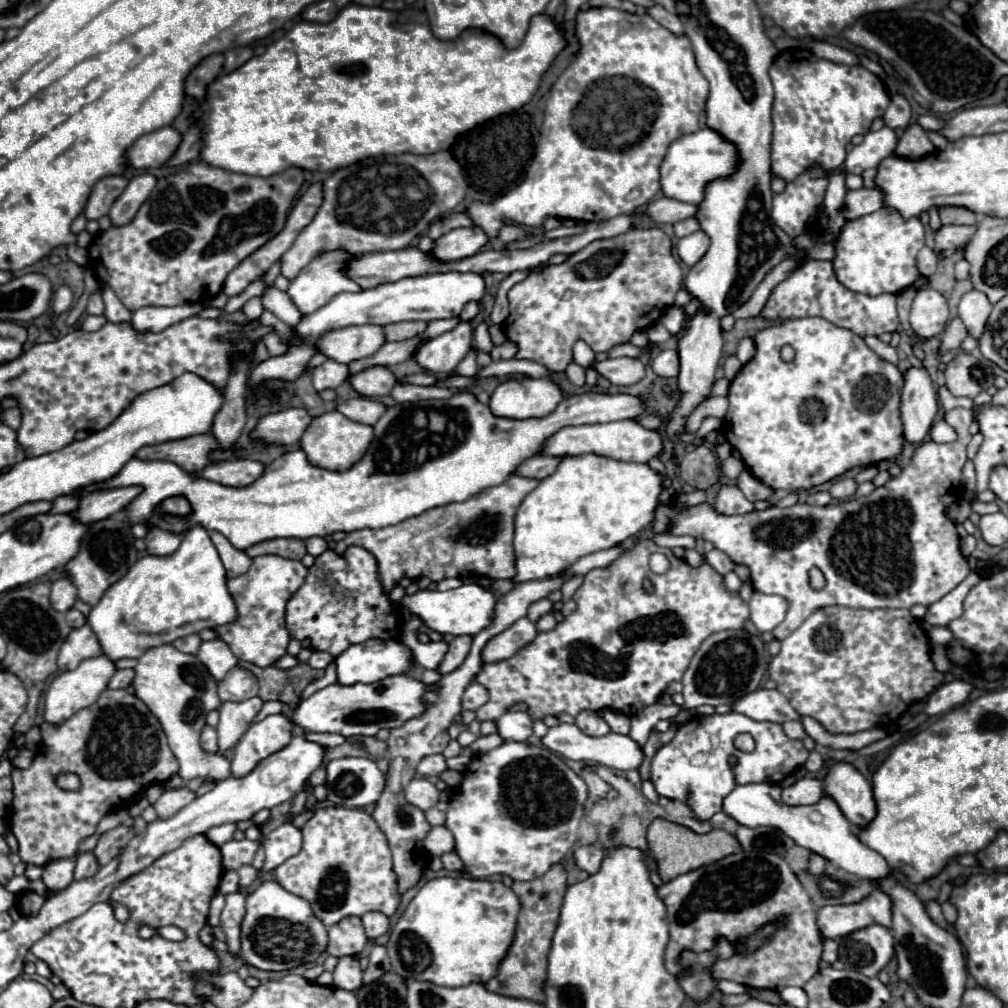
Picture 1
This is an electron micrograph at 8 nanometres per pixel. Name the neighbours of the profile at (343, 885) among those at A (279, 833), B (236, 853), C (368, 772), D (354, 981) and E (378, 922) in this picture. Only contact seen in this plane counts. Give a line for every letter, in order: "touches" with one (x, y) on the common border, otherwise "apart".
A: touches (293, 855)
B: apart
C: touches (347, 807)
D: apart
E: touches (376, 911)

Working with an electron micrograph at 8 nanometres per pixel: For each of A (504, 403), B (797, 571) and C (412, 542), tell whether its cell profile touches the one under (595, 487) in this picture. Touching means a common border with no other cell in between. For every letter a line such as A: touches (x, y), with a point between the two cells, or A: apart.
A: apart
B: touches (654, 514)
C: touches (514, 530)

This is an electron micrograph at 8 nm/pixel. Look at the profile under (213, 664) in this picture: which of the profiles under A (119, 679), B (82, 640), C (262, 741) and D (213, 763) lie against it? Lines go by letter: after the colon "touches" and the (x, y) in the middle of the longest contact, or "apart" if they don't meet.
A: apart
B: apart
C: apart
D: touches (206, 667)

